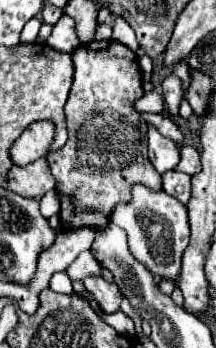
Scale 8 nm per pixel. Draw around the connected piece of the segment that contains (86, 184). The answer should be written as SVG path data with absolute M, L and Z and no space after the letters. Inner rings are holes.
M93 40L79 46L71 56L75 64L75 78L69 92L69 100L65 104L69 140L61 150L51 152L47 156L47 162L53 176L57 178L55 190L61 200L63 228L103 228L109 222L109 212L115 208L115 204L129 200L131 184L141 182L147 188L161 190L161 174L155 172L153 164L147 158L147 124L133 106L135 100L139 100L145 94L135 52L125 48L123 44L117 44L115 40Z

